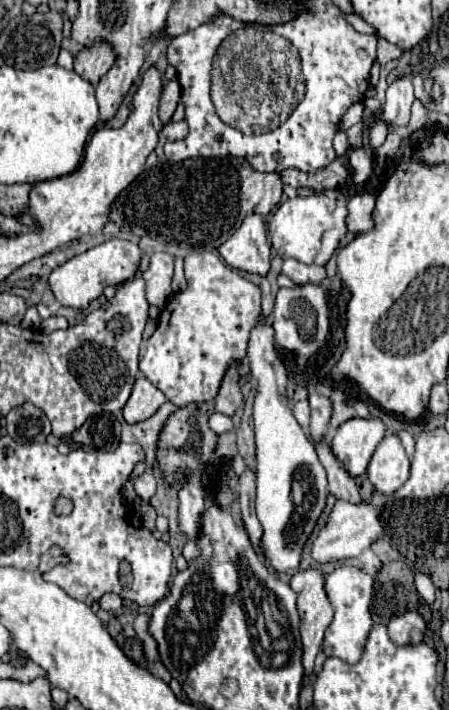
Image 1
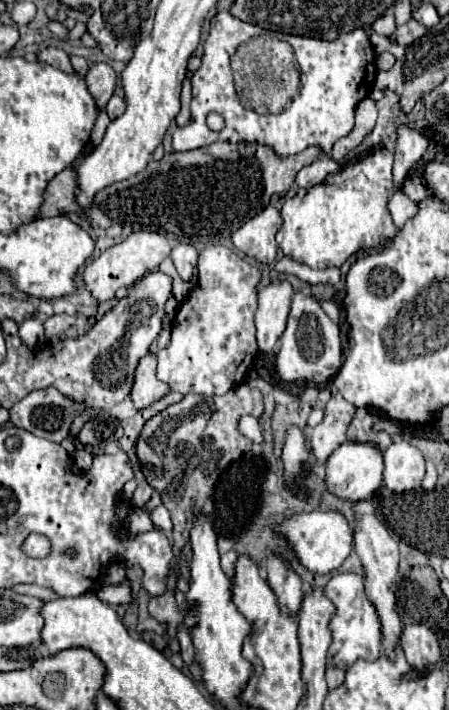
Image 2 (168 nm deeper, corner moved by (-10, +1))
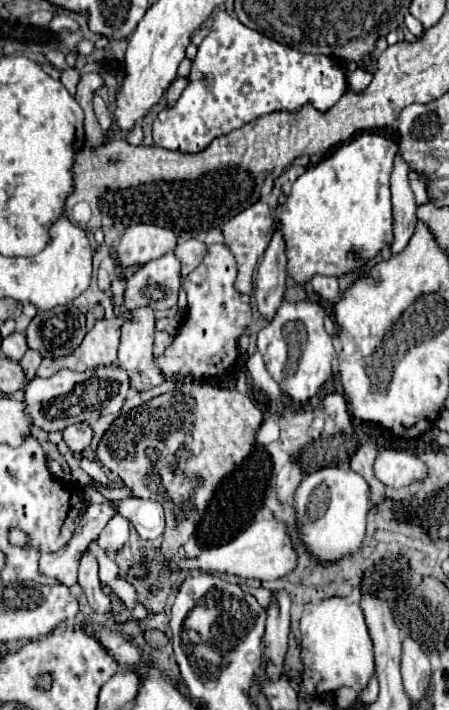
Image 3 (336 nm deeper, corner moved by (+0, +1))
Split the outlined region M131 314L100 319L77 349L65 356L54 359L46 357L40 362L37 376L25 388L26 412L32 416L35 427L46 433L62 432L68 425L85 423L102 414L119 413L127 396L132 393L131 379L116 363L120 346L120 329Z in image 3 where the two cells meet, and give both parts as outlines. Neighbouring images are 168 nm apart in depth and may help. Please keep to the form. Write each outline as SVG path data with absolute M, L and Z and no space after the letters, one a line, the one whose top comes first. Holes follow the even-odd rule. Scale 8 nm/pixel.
M131 314L114 316L113 319L100 319L92 329L87 330L86 336L77 349L65 356L54 359L46 357L40 362L37 377L51 377L59 369L67 368L72 371L84 372L87 369L115 364L120 346L120 329L124 320L130 320Z
M117 363L84 372L63 368L51 377L31 379L25 388L26 412L32 416L35 427L46 433L62 432L68 425L85 423L102 414L119 413L130 393L131 379Z

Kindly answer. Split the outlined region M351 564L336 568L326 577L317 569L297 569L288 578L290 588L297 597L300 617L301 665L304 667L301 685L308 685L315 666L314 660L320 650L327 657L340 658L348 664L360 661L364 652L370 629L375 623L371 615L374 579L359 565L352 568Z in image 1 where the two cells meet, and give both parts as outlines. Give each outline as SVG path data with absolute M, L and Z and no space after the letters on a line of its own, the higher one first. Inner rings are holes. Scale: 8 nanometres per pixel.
M351 564L336 568L325 577L324 581L324 591L332 603L334 614L332 623L325 631L323 651L327 657L340 658L348 664L360 661L370 629L375 623L371 615L371 603L374 597L373 576L362 570L359 565L352 568Z
M297 569L288 578L290 588L297 597L297 609L300 617L299 631L301 637L301 665L304 667L304 676L301 685L308 685L314 669L315 658L323 650L323 640L326 629L332 623L333 608L328 595L324 591L324 575L317 569Z

